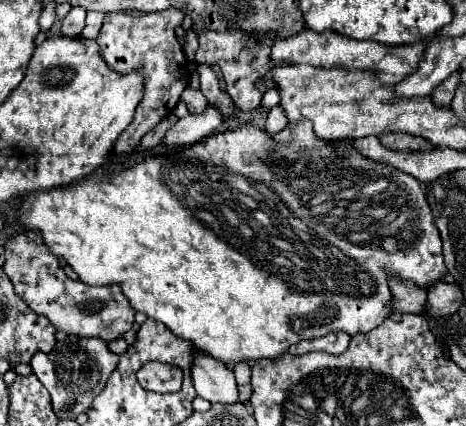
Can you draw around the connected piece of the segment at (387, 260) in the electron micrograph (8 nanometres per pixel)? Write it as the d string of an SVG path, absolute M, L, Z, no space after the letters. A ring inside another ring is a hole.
M309 121L289 123L283 131L275 135L255 127L253 123L241 123L235 129L205 137L179 151L169 151L165 155L147 153L141 161L121 169L119 173L109 173L109 175L95 173L81 181L67 183L57 189L49 189L47 193L39 193L39 191L29 193L23 197L23 201L17 207L17 221L25 229L39 231L51 253L63 259L79 275L83 283L121 285L123 295L129 299L135 311L141 311L155 321L161 321L171 333L175 333L181 339L193 341L201 351L215 357L217 361L227 363L229 367L235 363L259 361L263 357L275 359L287 353L289 345L299 343L303 339L323 337L331 331L345 331L349 335L367 333L377 325L381 325L385 317L393 313L393 309L389 307L389 303L393 303L393 293L387 281L389 277L393 277L395 281L411 281L421 289L431 289L435 283L443 281L443 277L449 273L443 263L439 229L435 227L431 207L425 199L425 191L421 183L409 173L403 173L401 169L389 163L371 161L369 157L361 155L353 145L339 149L335 141L317 137ZM325 223L347 223L347 233L371 233L371 245L355 245L345 237L341 237L339 235L341 231L335 231ZM385 247L405 247L405 249L389 253L385 251Z

